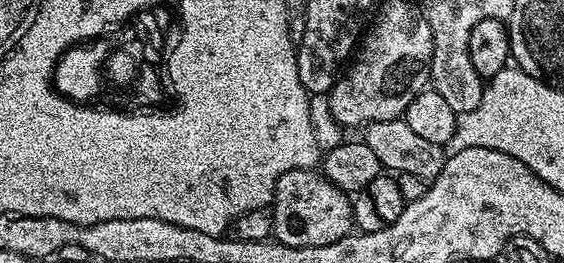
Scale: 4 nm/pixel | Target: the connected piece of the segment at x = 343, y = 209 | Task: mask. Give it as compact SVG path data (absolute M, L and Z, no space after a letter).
M295 169L283 173L273 190L271 210L272 238L288 247L331 245L350 235L355 227L352 198L317 169Z

